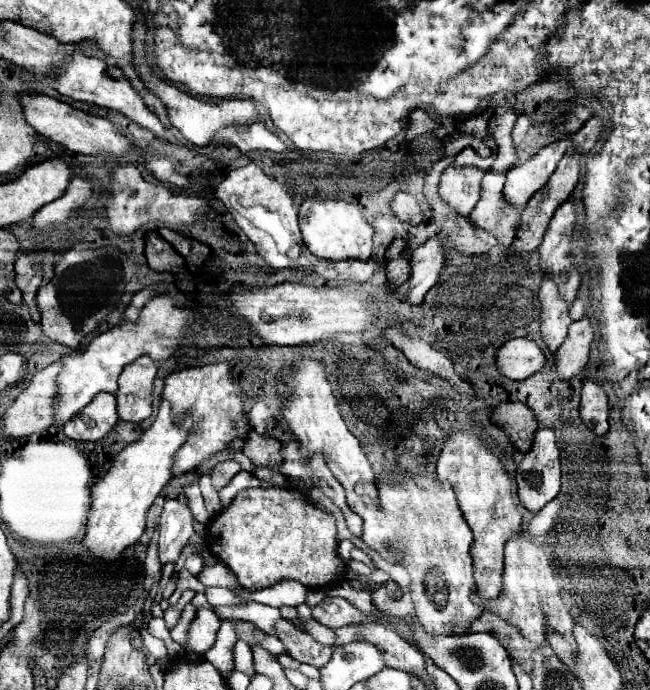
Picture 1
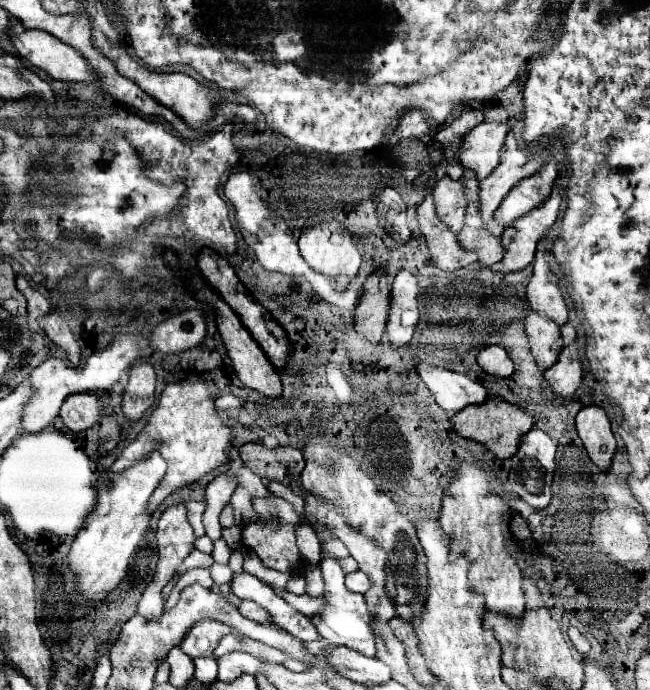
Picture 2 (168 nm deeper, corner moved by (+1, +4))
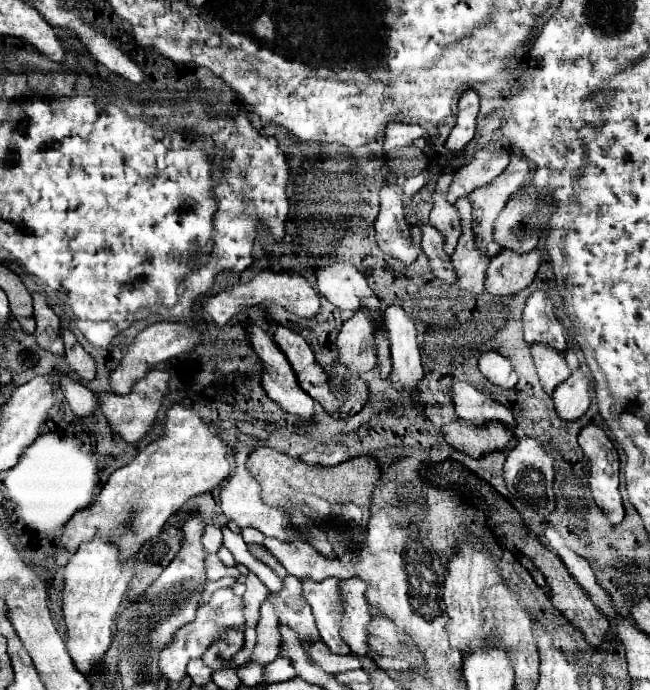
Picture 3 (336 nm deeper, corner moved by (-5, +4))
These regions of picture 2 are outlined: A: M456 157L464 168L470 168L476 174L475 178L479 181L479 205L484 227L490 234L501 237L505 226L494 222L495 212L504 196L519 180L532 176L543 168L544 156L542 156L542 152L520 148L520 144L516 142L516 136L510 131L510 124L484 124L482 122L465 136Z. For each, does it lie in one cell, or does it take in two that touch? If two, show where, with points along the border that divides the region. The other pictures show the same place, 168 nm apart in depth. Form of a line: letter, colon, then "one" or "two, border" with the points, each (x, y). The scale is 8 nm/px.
A: two, border (509, 130), (500, 149), (497, 164), (487, 176), (479, 181)

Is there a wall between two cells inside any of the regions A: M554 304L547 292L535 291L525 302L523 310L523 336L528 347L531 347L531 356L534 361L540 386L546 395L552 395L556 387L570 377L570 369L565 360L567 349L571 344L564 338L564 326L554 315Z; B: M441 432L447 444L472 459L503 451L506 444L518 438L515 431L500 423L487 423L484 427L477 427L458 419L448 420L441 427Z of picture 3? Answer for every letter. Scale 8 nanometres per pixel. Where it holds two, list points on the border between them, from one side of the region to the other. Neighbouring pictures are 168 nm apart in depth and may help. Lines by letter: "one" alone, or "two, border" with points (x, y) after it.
A: two, border (530, 346), (534, 343), (542, 343), (564, 356)
B: one

